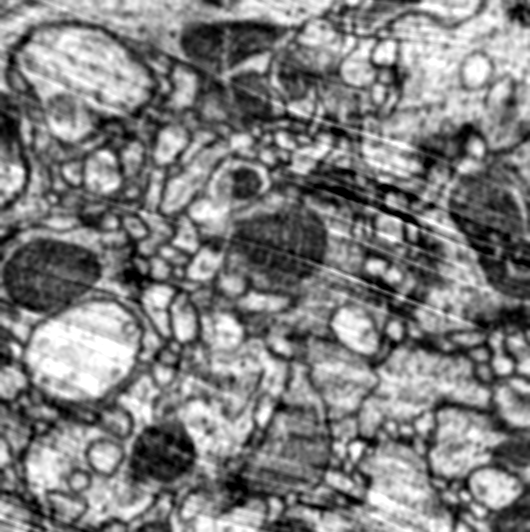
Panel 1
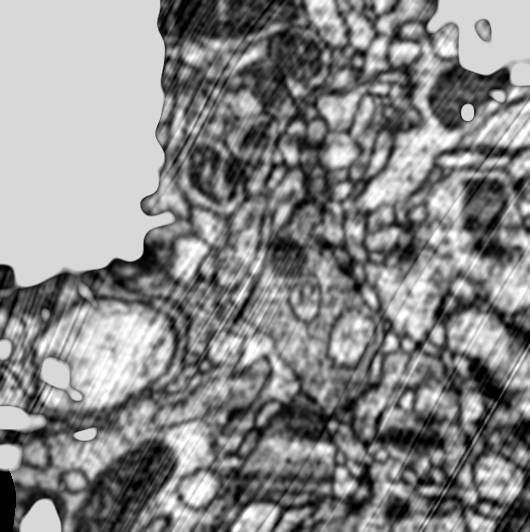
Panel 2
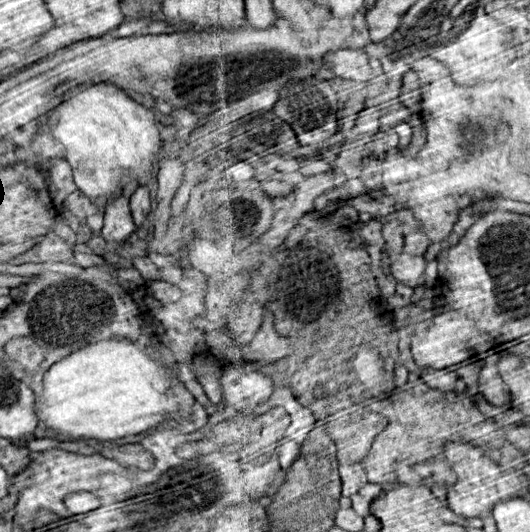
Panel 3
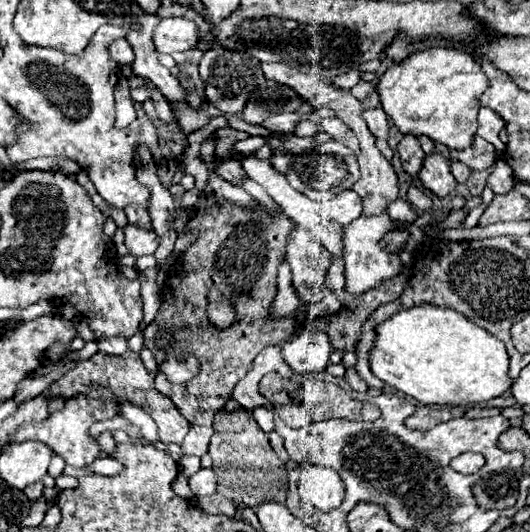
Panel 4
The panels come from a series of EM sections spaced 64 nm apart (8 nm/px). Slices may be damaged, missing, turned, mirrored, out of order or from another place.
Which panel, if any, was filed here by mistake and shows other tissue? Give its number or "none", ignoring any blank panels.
none

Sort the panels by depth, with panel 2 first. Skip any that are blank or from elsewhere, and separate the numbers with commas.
2, 4, 3, 1

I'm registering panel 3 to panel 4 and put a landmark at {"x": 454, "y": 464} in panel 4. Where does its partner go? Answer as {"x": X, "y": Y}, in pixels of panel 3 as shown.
{"x": 97, "y": 502}

